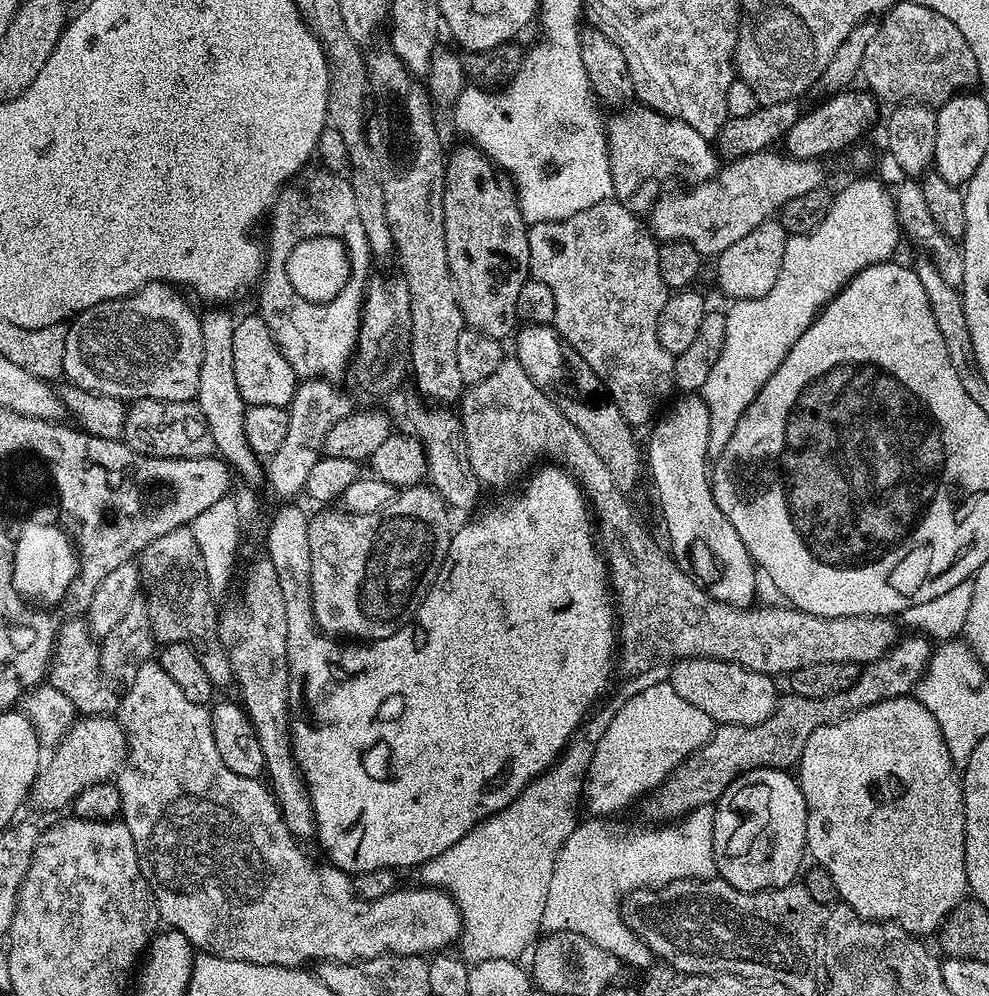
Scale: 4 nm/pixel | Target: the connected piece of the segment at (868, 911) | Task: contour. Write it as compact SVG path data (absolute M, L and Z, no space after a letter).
M909 694L878 702L874 706L866 706L866 710L858 710L846 718L833 724L818 726L814 734L810 734L806 742L806 750L802 750L798 765L798 783L804 801L808 807L806 818L806 852L812 856L817 865L825 868L834 878L836 895L843 903L859 914L863 920L891 922L900 931L916 938L928 938L937 931L944 919L953 910L965 903L964 895L970 889L966 878L966 846L964 845L964 789L957 765L952 763L946 742L942 738L942 730L938 730L938 722L934 722L934 714L922 706L915 695Z

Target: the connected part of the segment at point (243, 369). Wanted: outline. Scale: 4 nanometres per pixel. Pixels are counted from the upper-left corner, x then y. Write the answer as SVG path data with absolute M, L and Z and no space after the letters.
M259 314L239 317L234 330L234 378L238 381L238 394L242 394L248 406L278 406L287 408L291 404L298 377L286 362L282 350L276 344L270 326L266 326Z

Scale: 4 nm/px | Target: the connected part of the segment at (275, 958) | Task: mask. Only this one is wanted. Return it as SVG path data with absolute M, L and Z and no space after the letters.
M149 662L138 670L138 674L127 685L125 696L118 700L118 719L124 727L124 733L128 739L127 766L121 768L120 775L115 777L114 783L120 795L120 816L124 825L130 830L134 838L134 846L138 850L138 862L142 874L152 887L152 893L156 899L156 905L160 911L160 919L168 928L177 928L192 943L193 949L209 956L218 958L230 958L238 962L254 962L262 966L278 966L279 968L303 969L313 962L333 960L339 964L353 964L359 960L369 960L395 954L397 956L422 956L439 953L457 943L460 938L460 911L455 900L447 892L427 886L415 886L416 888L397 887L395 892L386 894L377 900L363 900L352 888L349 873L341 872L335 867L320 871L304 857L304 852L299 848L297 837L286 826L286 822L280 813L280 807L276 805L276 797L272 795L272 789L267 783L259 779L251 780L242 778L242 774L234 774L222 762L218 755L218 746L214 746L214 734L212 733L212 714L205 705L192 704L178 690L174 678L162 670L159 662Z

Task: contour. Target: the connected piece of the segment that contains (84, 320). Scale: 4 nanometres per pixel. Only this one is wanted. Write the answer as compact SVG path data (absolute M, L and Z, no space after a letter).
M153 282L144 288L139 288L132 296L123 296L120 300L107 300L80 313L66 328L68 337L66 338L63 379L65 381L68 380L67 383L73 388L81 388L94 394L106 394L107 396L113 396L125 402L134 400L165 400L168 404L181 404L183 400L192 400L198 390L198 378L202 374L201 317L179 295L183 296L173 285L163 282Z

